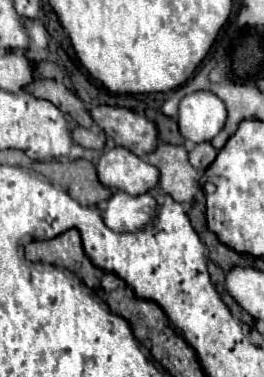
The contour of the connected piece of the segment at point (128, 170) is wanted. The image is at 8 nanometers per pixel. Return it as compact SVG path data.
M115 147L99 159L99 181L105 187L125 191L129 195L141 195L159 183L157 167L145 163L125 147Z

